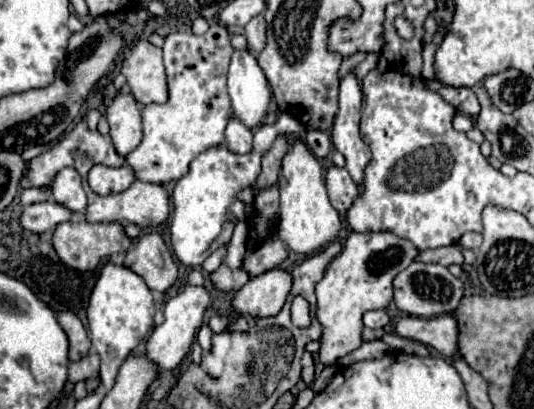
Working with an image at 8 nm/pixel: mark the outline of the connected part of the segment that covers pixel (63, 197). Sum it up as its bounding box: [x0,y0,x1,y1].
[53,168,87,214]

